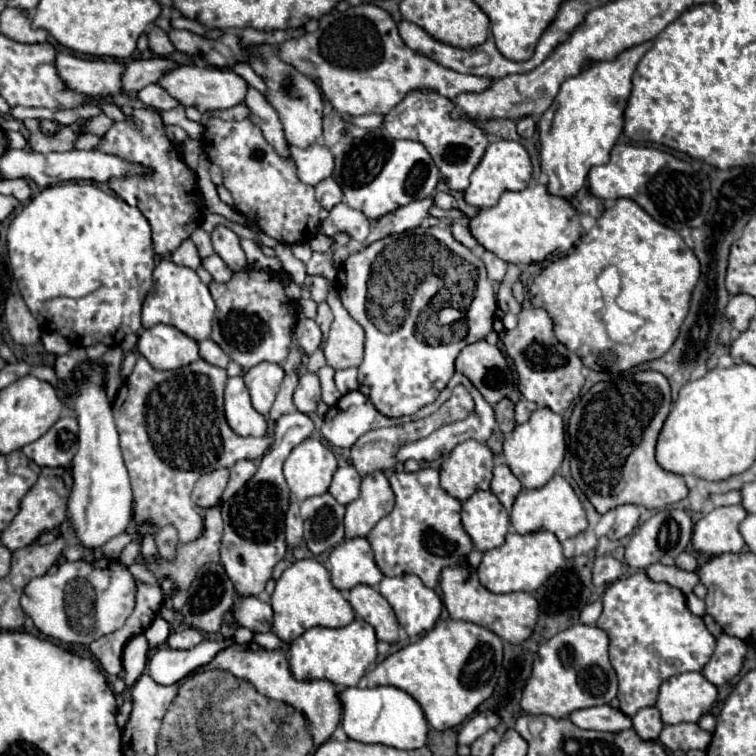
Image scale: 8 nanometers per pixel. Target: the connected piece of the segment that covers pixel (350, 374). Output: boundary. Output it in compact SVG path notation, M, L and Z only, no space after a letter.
M342 369L342 371L336 371L336 377L334 377L334 383L338 387L338 391L342 395L346 395L348 391L354 391L358 389L358 379L356 379L356 369Z

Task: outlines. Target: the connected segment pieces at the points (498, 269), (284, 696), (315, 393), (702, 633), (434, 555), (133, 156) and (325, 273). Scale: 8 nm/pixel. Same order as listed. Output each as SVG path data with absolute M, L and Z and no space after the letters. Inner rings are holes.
M484 251L484 253L482 253L482 261L484 261L486 269L488 269L488 277L490 277L492 281L500 283L500 281L504 279L504 273L506 273L508 263L506 263L504 259L498 259L498 255L494 255L492 251Z
M250 641L246 645L238 645L232 643L226 649L222 649L208 665L208 669L224 669L230 671L232 675L250 681L262 695L274 699L274 701L282 701L292 705L296 711L300 711L302 715L306 715L308 723L310 723L310 731L314 737L314 749L318 749L322 743L326 743L332 735L332 731L338 727L340 723L340 715L342 715L342 705L336 697L336 685L324 679L312 679L312 681L296 681L292 671L290 671L290 663L288 663L288 653L278 649L278 651L268 651L258 647L258 643Z
M306 371L300 377L300 383L298 383L296 391L294 391L294 405L296 405L296 409L302 411L302 413L314 413L318 403L322 401L320 393L322 393L322 389L320 389L318 375Z
M644 571L630 575L628 579L614 581L604 597L602 597L604 611L596 625L604 629L610 637L610 661L618 675L618 699L620 711L628 717L634 717L642 707L654 707L658 701L658 691L662 681L670 679L672 675L688 673L688 671L702 671L706 659L710 659L710 651L714 651L714 635L706 629L704 621L690 613L686 607L686 597L680 589L670 587L668 583L652 581Z
M432 467L416 473L394 471L390 475L390 485L396 495L396 505L366 537L370 547L374 547L374 561L388 577L414 573L428 587L434 587L442 569L456 567L474 549L474 543L460 521L460 501L442 491L438 471Z
M152 107L134 109L134 119L140 121L140 129L132 129L128 123L114 123L110 131L104 135L102 143L96 147L104 153L114 153L122 159L142 163L154 169L152 175L146 177L124 177L124 179L110 179L108 187L124 199L128 205L138 207L152 227L152 245L154 253L164 257L170 255L180 247L182 241L190 237L190 233L200 225L200 209L194 199L198 199L196 175L184 165L180 147L174 145L166 133L164 123L158 111Z
M314 253L312 259L306 263L306 271L310 275L322 275L322 277L326 277L330 281L336 279L336 269L332 267L330 259L324 253Z

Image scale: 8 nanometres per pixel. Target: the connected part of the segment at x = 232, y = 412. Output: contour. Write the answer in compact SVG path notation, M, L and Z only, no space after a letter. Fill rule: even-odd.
M242 377L228 379L224 395L224 413L228 425L236 435L262 437L268 431L266 419L258 411L254 411L250 403L250 393Z

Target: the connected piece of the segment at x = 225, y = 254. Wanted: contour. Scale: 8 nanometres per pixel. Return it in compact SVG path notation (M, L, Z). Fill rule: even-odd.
M216 225L212 231L212 245L214 251L228 263L232 271L240 271L246 267L246 255L240 247L238 235L230 227Z

